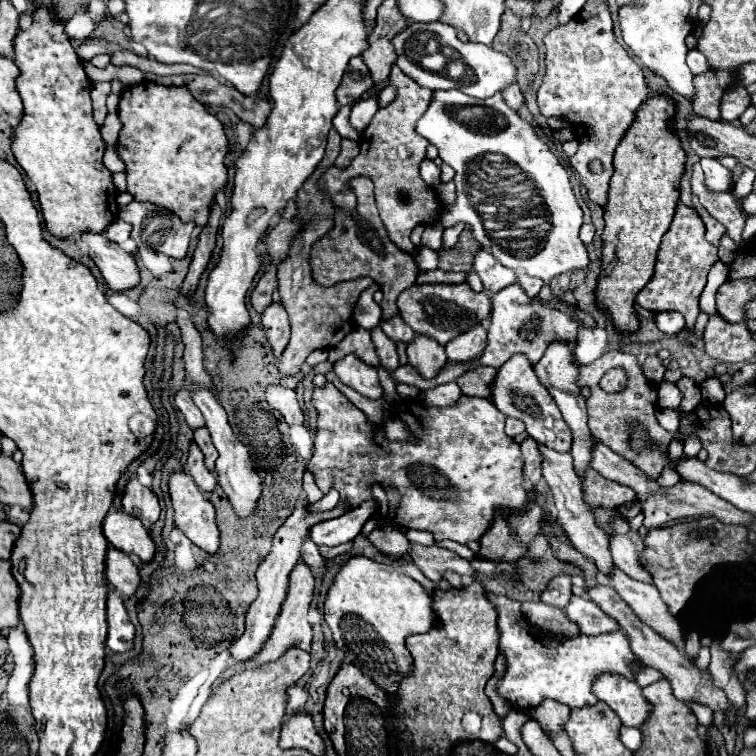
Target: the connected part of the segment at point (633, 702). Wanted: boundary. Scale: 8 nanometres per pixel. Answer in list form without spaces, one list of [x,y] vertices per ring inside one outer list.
[[[602,674],[592,684],[594,696],[608,704],[626,726],[640,728],[650,714],[650,704],[642,696],[642,688],[626,676]]]

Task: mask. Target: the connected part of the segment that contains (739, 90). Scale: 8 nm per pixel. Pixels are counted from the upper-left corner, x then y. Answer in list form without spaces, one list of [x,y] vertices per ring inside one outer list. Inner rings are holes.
[[[734,86],[730,88],[724,96],[722,96],[722,102],[720,102],[720,114],[722,114],[722,120],[726,122],[736,122],[742,112],[750,106],[750,94],[746,92],[746,88],[742,86]]]

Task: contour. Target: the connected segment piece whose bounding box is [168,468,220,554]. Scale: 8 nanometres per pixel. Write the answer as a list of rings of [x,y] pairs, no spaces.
[[[182,468],[172,470],[168,480],[168,492],[174,508],[174,522],[184,534],[202,550],[218,552],[218,528],[214,522],[214,506],[202,490],[194,484]]]

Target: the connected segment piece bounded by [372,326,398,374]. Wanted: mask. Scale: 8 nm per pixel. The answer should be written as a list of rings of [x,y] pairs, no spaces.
[[[378,326],[372,330],[372,342],[374,342],[378,358],[380,358],[380,368],[384,368],[388,374],[392,374],[398,368],[396,344],[390,342],[390,338]]]

